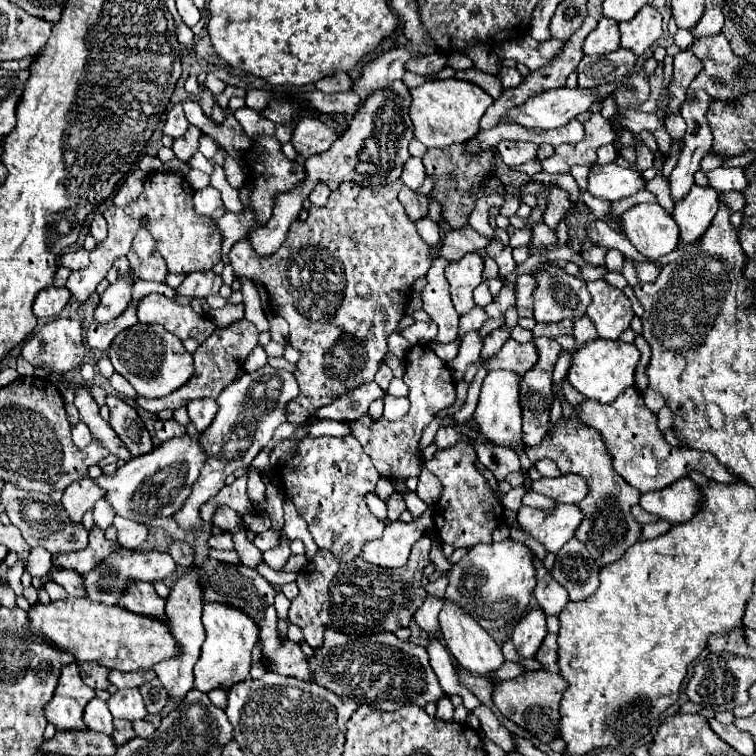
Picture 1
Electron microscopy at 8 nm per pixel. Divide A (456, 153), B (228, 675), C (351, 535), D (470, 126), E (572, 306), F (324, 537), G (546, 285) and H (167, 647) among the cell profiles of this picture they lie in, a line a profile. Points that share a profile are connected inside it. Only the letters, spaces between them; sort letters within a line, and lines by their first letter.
A
B
C F
D
E G
H

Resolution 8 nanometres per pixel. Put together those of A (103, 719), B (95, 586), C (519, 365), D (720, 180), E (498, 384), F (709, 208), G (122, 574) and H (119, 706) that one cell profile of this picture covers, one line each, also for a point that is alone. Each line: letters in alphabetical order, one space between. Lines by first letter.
A
B G
C
D
E
F
H

